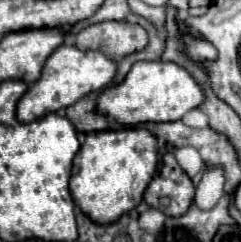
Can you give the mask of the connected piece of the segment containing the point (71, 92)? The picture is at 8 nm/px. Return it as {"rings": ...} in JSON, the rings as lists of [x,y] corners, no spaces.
{"rings":[[[62,45],[48,57],[42,77],[36,83],[32,83],[24,97],[18,101],[16,115],[22,123],[30,123],[38,117],[44,117],[44,113],[66,109],[72,103],[86,97],[88,93],[108,87],[114,81],[114,77],[116,63],[102,51],[82,51],[76,45]]]}

